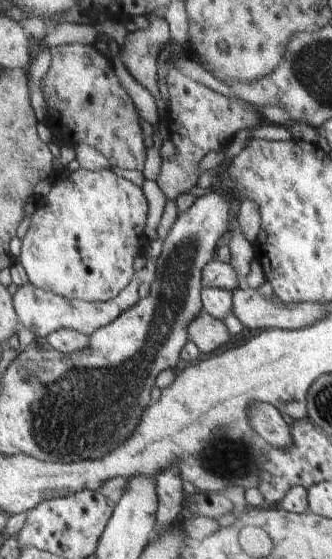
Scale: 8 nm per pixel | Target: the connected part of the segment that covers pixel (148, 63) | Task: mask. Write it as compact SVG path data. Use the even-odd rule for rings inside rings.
M149 17L149 26L132 29L125 43L118 49L127 69L137 81L146 87L158 100L161 97L157 71L159 71L159 53L172 39L170 25L165 17Z

